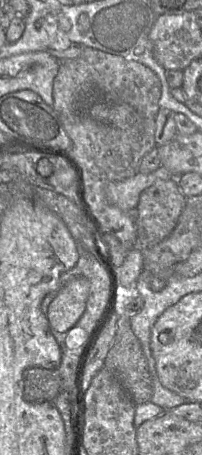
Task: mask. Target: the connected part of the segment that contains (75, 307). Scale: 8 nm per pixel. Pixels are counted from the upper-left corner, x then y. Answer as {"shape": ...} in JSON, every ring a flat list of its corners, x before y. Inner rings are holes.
{"shape":[[75,277,60,288,47,309,47,319,53,330,66,332,85,311,90,282,85,277]]}

